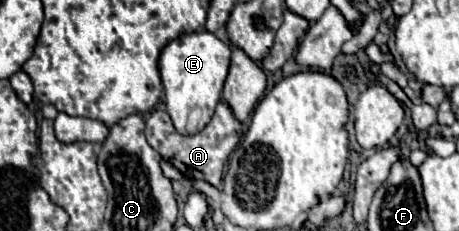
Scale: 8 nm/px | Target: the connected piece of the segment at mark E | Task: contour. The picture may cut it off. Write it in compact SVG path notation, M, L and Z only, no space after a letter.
M206 30L182 34L162 50L158 64L164 82L166 110L174 128L180 134L194 134L194 130L202 130L202 126L206 126L214 116L214 108L220 102L230 68L230 46Z

